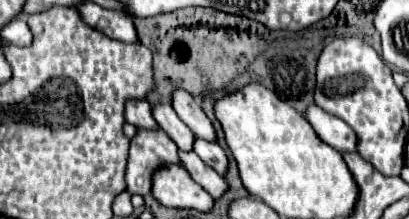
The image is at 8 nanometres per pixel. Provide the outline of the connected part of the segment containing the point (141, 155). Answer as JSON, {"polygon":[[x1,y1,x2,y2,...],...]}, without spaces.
{"polygon":[[138,128,136,136,130,140,130,162,126,170,126,184,130,194,146,196,152,190,152,170,166,162,178,160,178,146,158,130,142,130]]}

